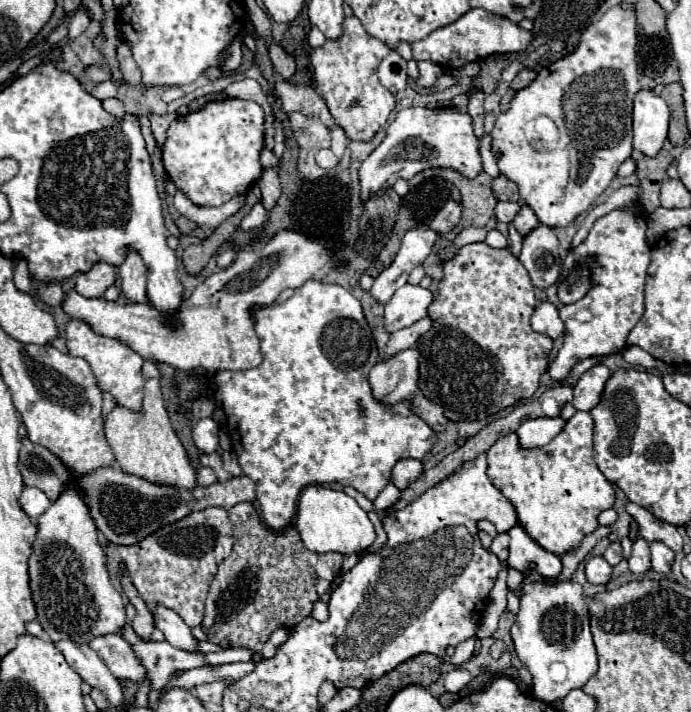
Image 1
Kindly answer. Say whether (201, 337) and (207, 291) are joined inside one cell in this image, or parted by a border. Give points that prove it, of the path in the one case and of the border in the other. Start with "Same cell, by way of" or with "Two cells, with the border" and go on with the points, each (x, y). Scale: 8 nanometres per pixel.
Same cell, by way of (209, 313)

